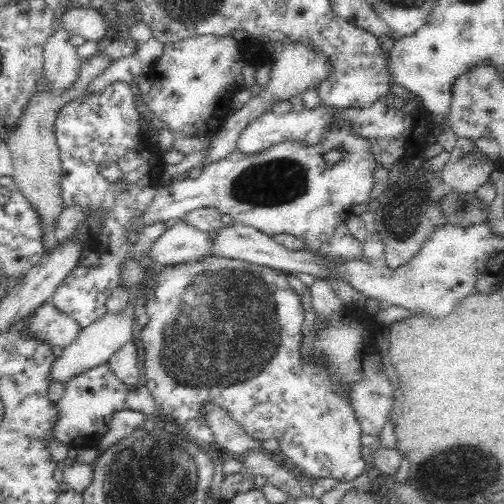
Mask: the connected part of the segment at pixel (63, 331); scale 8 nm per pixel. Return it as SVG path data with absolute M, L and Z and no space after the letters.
M48 300L33 310L27 318L27 336L41 340L54 351L60 351L80 332L80 325L66 313L56 310Z

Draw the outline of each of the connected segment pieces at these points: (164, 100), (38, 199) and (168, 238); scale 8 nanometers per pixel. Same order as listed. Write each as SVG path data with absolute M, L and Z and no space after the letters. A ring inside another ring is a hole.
M192 36L178 40L174 44L164 44L162 56L154 62L145 75L151 82L151 90L143 100L154 117L168 127L176 136L209 137L218 131L224 120L232 114L232 97L238 90L244 89L242 66L245 64L243 53L239 50L238 41L232 36Z
M74 90L57 96L48 95L46 92L34 93L28 99L23 116L20 116L20 120L5 142L12 156L14 171L12 178L40 217L40 225L44 231L42 240L45 253L50 253L54 251L54 248L57 248L57 242L54 238L54 223L62 210L66 208L61 199L62 170L55 136L55 121L63 106L76 99Z
M184 219L178 220L156 239L149 258L151 262L162 265L198 260L211 254L211 236L190 226Z

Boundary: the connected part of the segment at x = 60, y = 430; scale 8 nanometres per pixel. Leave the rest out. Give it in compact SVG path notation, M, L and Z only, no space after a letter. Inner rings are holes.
M109 363L89 368L86 372L80 373L65 382L64 396L56 403L56 409L58 409L58 422L56 422L54 430L52 430L52 436L68 446L71 451L82 447L96 448L98 441L106 434L112 415L115 412L137 411L139 414L146 414L151 417L158 415L156 401L153 400L148 389L144 385L126 386L122 384L110 370Z

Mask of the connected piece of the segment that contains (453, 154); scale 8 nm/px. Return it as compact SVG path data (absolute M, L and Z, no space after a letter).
M458 139L454 148L449 150L450 159L441 170L441 178L452 192L475 192L489 181L494 163L476 149L471 139Z

